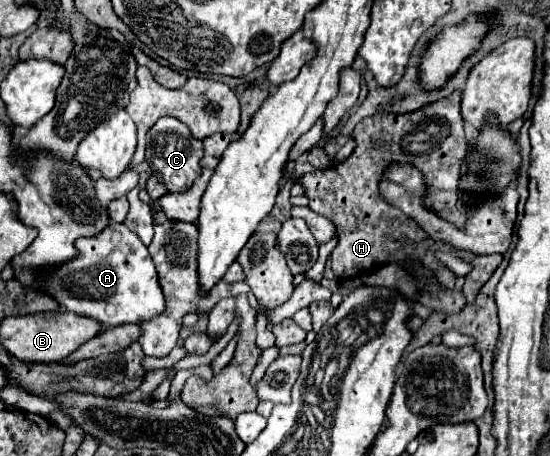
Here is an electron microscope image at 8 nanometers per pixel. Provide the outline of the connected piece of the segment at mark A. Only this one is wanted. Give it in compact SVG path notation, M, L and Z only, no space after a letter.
M123 223L107 227L99 237L75 241L79 257L39 277L39 285L57 303L77 315L91 317L107 327L149 321L165 311L165 297L147 247Z

